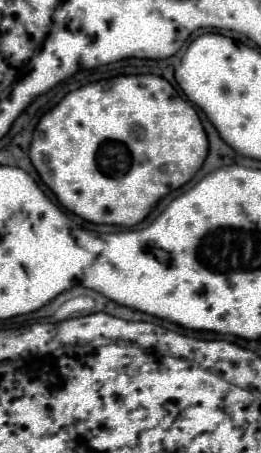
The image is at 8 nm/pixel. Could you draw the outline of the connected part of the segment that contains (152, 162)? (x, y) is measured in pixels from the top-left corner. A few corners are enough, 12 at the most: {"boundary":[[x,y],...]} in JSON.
{"boundary":[[159,75],[67,93],[29,157],[59,203],[133,227],[207,157]]}

